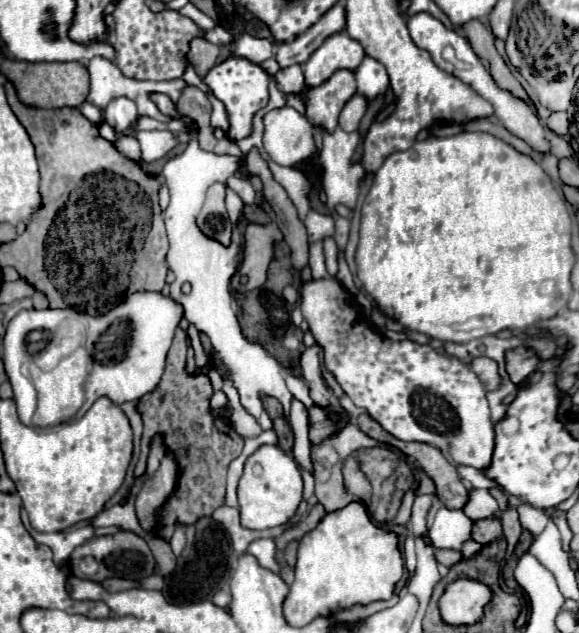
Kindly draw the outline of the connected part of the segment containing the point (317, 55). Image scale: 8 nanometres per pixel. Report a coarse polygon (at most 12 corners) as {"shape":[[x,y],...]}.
{"shape":[[332,34],[302,66],[306,88],[356,70],[364,50]]}

